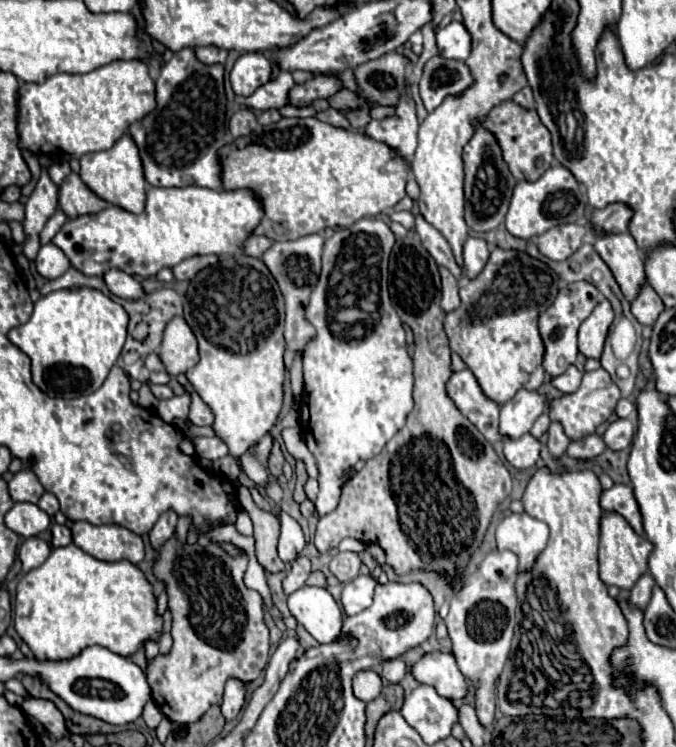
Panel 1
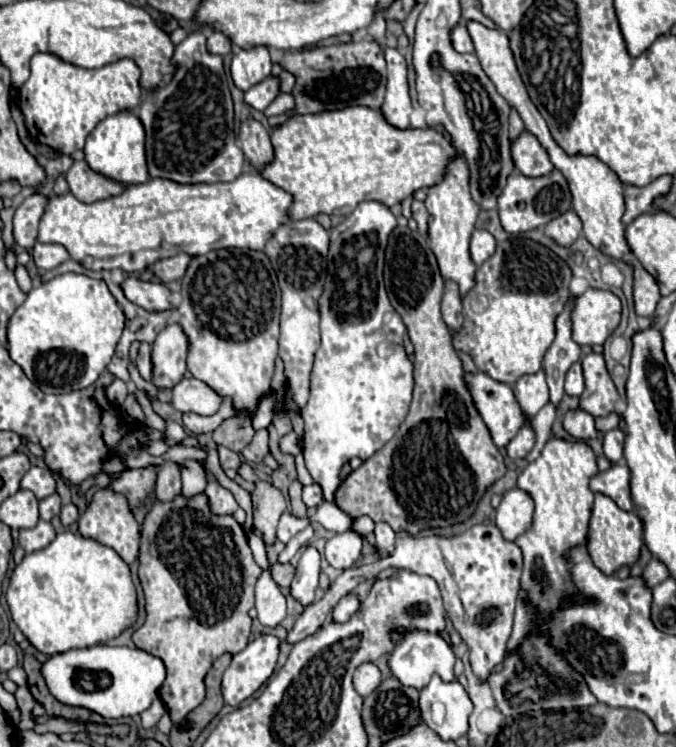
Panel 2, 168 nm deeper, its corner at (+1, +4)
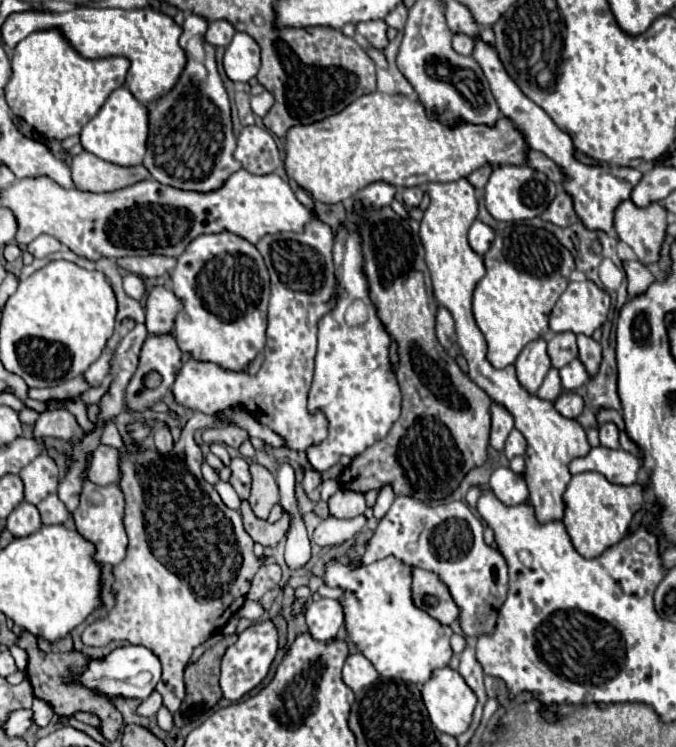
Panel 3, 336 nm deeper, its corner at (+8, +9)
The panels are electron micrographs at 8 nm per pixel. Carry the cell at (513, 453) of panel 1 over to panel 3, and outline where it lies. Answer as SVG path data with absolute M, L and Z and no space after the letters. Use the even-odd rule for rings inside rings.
M513 429L513 431L509 433L509 437L507 437L507 443L505 443L503 453L507 455L507 459L511 459L511 457L515 457L515 455L523 455L523 453L525 453L525 447L527 447L525 437L523 437L517 429Z

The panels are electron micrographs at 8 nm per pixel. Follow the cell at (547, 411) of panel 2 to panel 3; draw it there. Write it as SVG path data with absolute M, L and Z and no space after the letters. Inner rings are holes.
M551 369L541 385L541 389L537 391L537 397L539 399L545 399L545 401L555 401L561 393L561 379L559 379L559 371L557 369Z

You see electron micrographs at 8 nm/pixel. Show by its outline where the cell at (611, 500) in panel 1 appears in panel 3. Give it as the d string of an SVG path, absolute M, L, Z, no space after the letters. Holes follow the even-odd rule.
M595 447L587 453L587 457L573 459L569 463L571 475L595 471L615 485L633 485L637 481L639 469L641 469L641 461L635 455L623 449L613 451L605 447Z

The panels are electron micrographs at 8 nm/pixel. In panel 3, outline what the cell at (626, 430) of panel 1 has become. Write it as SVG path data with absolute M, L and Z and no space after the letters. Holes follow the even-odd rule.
M605 423L599 427L601 445L607 449L619 449L619 429L613 423Z

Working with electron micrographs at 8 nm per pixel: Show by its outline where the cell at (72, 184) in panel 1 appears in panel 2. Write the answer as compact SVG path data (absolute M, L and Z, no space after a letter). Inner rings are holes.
M76 160L72 168L66 172L70 192L82 200L82 202L96 202L110 196L118 196L126 190L122 182L112 182L110 178L104 178L102 174L96 174L86 160Z

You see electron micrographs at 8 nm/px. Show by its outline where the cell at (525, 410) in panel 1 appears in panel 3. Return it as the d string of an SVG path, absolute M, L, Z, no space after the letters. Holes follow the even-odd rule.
M545 339L531 341L515 361L517 379L519 379L521 387L531 395L537 393L537 389L541 387L549 369L551 369L551 365L549 365L549 357L545 351Z

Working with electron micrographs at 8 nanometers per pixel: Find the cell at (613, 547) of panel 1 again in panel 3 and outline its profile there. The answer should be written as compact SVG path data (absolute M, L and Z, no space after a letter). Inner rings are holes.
M581 473L573 475L567 491L565 491L565 517L563 523L567 527L567 533L575 545L575 549L587 557L599 557L609 547L617 545L621 539L625 539L629 523L633 515L641 509L645 501L645 491L641 483L633 483L627 487L613 485L605 481L599 473Z

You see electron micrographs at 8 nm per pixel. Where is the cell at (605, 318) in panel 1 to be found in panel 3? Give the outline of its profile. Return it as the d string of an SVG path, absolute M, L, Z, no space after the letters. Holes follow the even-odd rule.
M593 281L569 283L551 311L549 327L553 333L571 331L575 335L593 335L607 321L611 297Z

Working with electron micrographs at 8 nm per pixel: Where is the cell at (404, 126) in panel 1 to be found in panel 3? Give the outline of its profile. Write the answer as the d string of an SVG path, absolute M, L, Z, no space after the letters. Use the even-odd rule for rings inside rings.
M377 19L377 21L365 21L365 23L359 23L357 25L357 31L377 49L385 49L389 45L389 39L387 39L387 25L385 21Z

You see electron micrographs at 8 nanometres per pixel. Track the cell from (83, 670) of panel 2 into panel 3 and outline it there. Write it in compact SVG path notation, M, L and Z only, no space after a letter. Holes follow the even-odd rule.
M123 645L123 647L113 649L109 655L101 657L101 659L89 657L85 671L75 681L81 683L85 689L91 689L97 695L107 697L111 701L113 699L145 701L153 693L159 679L161 679L161 661L153 651L149 651L141 645Z

